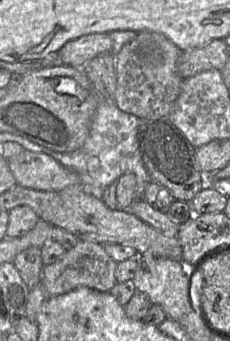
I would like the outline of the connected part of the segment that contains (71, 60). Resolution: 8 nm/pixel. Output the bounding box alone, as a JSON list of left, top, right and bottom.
[56,33,112,68]

